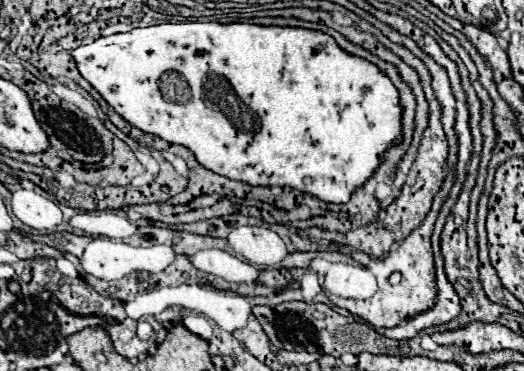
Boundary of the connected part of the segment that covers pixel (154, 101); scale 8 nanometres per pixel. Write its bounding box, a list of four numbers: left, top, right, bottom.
[72,22,402,202]

